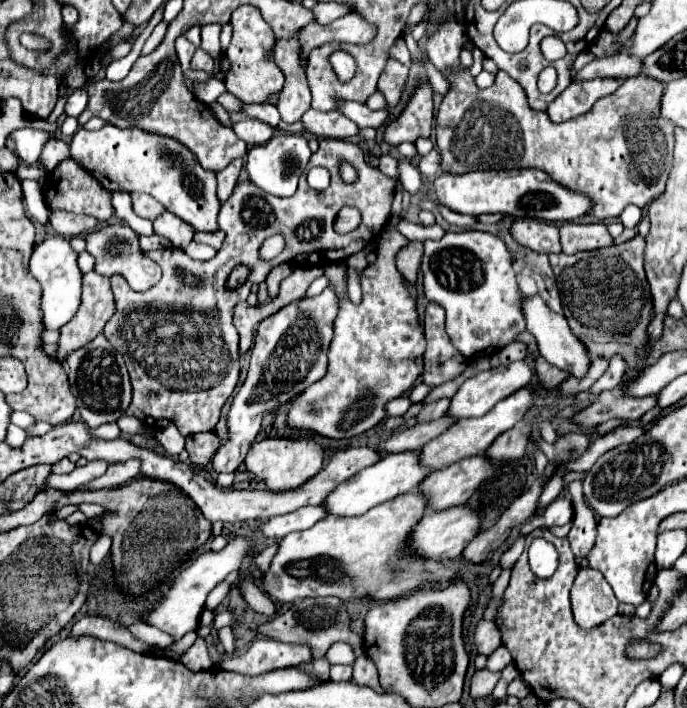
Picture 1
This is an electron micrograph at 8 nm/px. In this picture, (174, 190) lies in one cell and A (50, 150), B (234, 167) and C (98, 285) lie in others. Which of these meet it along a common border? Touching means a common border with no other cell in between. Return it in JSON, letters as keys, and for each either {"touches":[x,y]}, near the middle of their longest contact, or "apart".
{"A":{"touches":[69,148]},"B":{"touches":[216,190]},"C":"apart"}

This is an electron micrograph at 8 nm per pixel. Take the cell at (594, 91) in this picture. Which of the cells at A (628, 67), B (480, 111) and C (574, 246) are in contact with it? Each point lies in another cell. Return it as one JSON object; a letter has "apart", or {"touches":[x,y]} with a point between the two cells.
{"A":{"touches":[597,77]},"B":{"touches":[582,113]},"C":"apart"}

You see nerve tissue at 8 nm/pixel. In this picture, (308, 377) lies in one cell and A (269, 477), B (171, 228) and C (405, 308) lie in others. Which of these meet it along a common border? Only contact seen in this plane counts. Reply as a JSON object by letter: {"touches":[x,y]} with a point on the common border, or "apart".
{"A":{"touches":[248,451]},"B":"apart","C":{"touches":[329,344]}}

